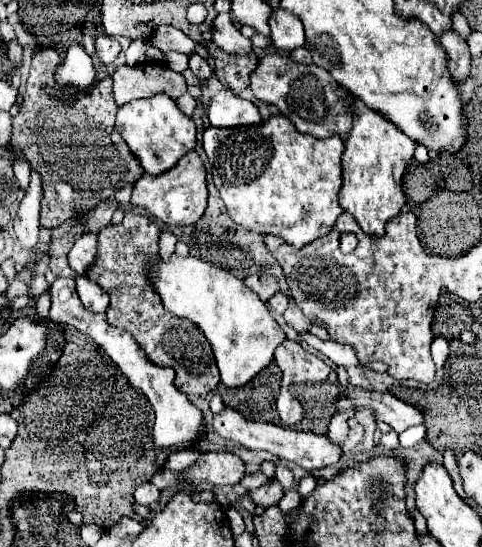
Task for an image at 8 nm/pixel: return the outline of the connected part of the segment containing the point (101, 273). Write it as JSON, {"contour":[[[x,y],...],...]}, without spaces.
{"contour":[[[126,213],[120,225],[108,225],[98,233],[100,251],[88,269],[88,279],[110,295],[106,309],[108,325],[128,331],[154,365],[172,367],[176,371],[174,385],[178,391],[190,397],[206,397],[220,383],[212,349],[192,321],[174,317],[164,309],[160,295],[154,291],[152,281],[148,281],[148,265],[158,259],[158,237],[160,227],[152,219]]]}

